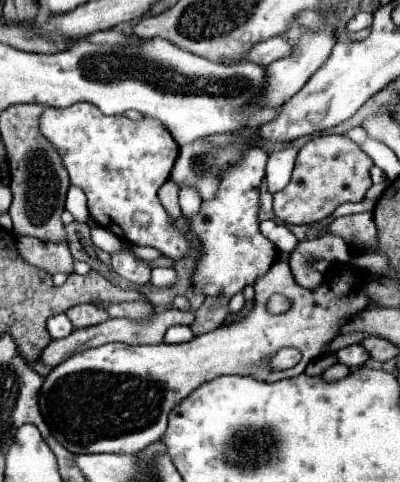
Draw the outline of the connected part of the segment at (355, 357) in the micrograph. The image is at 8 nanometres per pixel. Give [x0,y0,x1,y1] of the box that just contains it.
[336,345,370,367]

